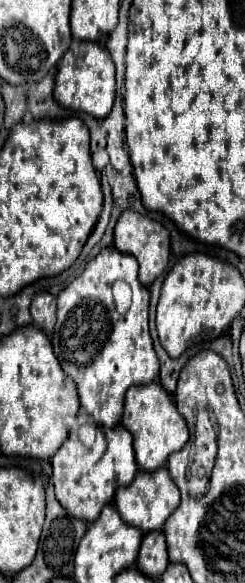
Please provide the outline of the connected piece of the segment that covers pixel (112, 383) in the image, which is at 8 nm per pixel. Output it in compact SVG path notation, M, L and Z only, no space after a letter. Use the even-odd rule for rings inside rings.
M113 246L103 248L87 264L83 274L77 276L65 290L59 292L57 304L59 304L57 324L51 336L55 356L59 358L63 372L77 384L81 408L85 408L85 412L91 414L97 424L113 428L121 420L125 392L137 384L151 384L159 376L159 360L149 336L149 290L137 278L137 260L121 254ZM115 280L125 280L133 288L133 304L125 314L119 314L115 310L111 294L111 284Z

